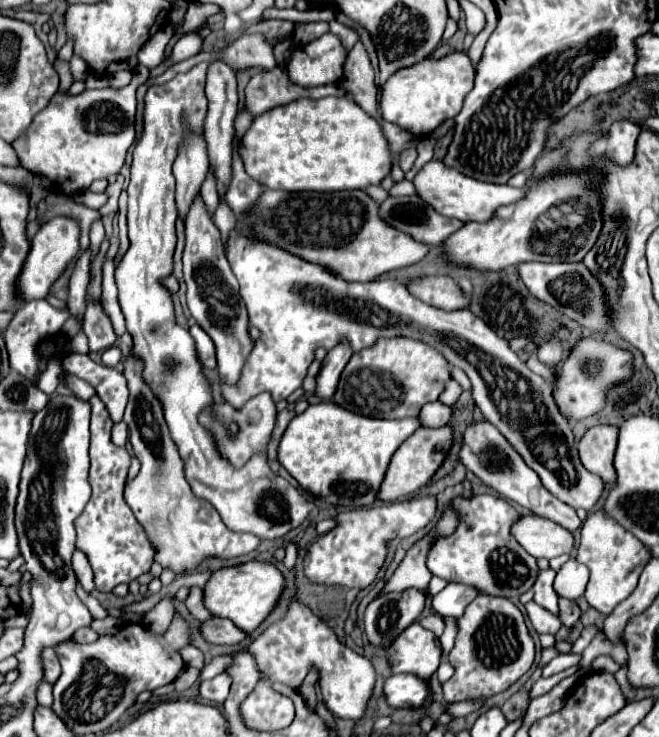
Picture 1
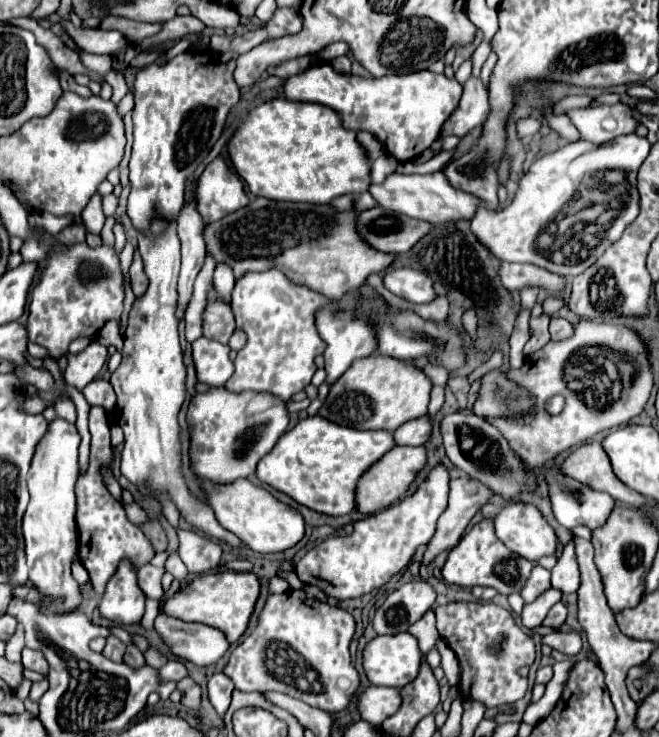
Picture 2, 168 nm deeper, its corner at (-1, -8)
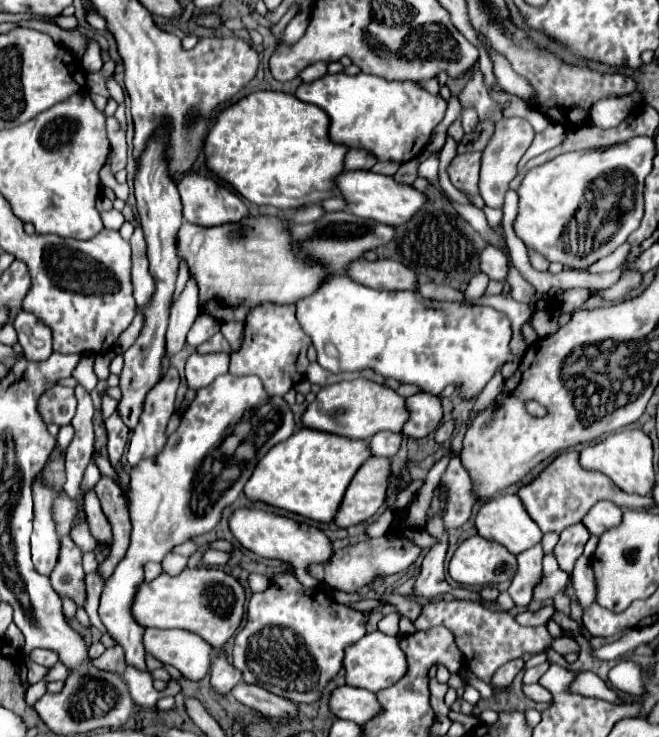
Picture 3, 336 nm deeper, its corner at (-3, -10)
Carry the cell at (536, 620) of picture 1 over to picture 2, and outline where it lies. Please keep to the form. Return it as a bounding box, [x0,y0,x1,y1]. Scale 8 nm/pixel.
[522,588,560,630]

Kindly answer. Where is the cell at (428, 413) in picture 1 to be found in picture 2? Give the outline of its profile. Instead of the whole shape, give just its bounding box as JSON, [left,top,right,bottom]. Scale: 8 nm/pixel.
[394,416,432,446]

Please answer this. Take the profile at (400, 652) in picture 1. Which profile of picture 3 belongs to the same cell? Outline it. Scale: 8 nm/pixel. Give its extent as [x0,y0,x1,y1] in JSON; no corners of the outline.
[342,630,406,692]

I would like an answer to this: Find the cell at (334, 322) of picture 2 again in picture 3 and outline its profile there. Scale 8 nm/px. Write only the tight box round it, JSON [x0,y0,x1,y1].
[296,274,520,400]

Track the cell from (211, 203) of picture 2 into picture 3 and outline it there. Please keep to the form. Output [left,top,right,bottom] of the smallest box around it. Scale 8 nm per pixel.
[178,174,248,226]

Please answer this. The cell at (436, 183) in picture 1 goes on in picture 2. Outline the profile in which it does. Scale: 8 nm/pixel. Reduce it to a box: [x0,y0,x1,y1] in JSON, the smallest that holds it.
[370,170,482,224]

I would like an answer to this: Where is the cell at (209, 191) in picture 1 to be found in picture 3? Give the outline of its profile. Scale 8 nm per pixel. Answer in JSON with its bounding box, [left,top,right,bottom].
[186,316,220,348]

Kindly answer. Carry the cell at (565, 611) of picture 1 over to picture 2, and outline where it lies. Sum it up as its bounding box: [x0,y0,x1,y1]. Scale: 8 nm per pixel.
[544,602,568,628]

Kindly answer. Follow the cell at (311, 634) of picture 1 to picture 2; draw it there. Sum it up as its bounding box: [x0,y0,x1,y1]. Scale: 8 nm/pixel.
[222,590,360,712]

